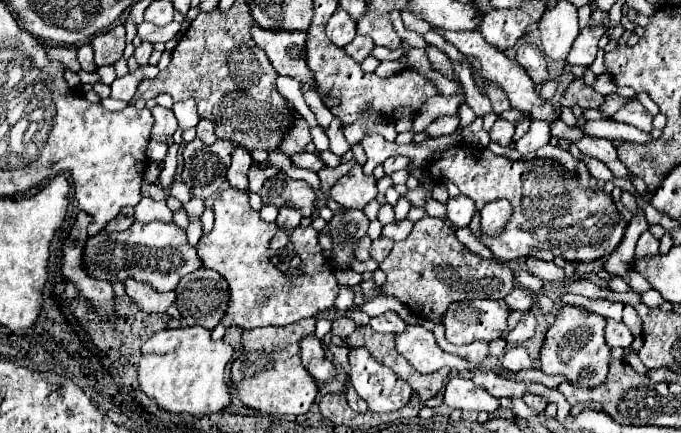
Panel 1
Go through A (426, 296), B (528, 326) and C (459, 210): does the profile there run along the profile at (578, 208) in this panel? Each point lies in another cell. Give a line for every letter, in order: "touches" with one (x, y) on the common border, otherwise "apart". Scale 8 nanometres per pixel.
A: touches (499, 259)
B: apart
C: touches (473, 203)

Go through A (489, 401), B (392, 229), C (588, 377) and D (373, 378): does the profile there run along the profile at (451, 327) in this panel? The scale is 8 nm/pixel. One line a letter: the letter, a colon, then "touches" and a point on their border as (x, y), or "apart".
A: apart
B: apart
C: apart
D: apart

